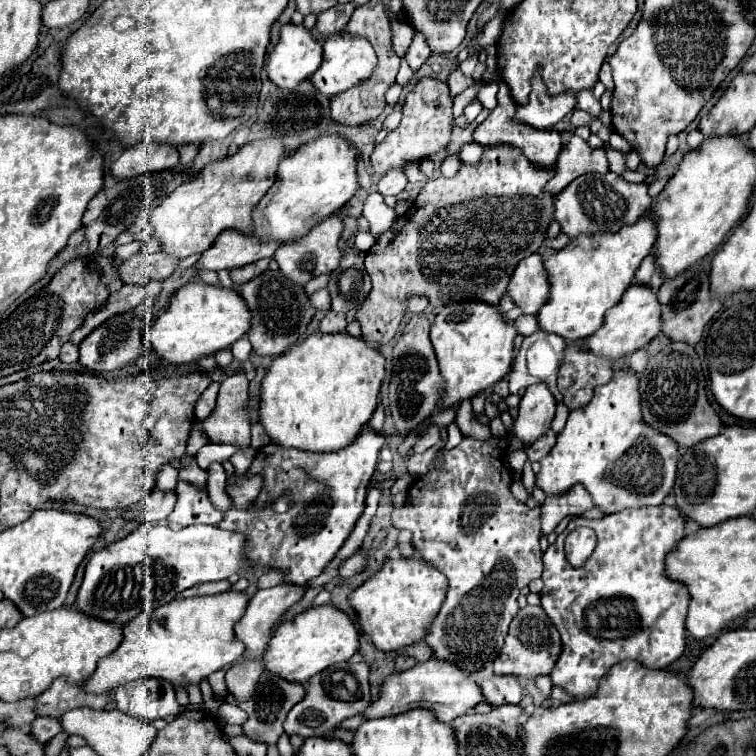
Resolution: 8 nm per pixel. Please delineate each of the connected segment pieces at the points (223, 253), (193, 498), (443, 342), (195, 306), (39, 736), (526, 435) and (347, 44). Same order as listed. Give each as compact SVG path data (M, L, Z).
M223 231L219 239L209 247L195 269L235 269L255 263L263 257L273 257L281 243L263 243L255 235L239 235L239 231Z
M179 479L177 487L177 503L171 515L167 517L167 523L175 523L181 527L189 525L219 525L223 521L223 515L209 499L207 487L195 487L189 481Z
M479 299L447 303L431 325L431 343L445 379L445 393L439 405L457 407L463 399L471 399L501 381L513 365L515 337L517 329L505 319L497 305L479 303Z
M191 281L183 285L173 297L165 313L159 315L155 325L149 331L149 345L151 349L163 357L169 363L191 363L199 357L213 355L221 349L231 347L235 341L239 341L247 331L251 329L251 313L247 311L247 303L243 303L243 297L235 289L219 287L219 285L207 285L207 283L197 283Z
M37 717L33 721L33 737L41 743L47 743L51 737L61 733L63 727L59 727L59 719L49 719L49 717Z
M535 383L527 387L519 403L519 415L513 423L513 433L523 443L537 441L545 431L549 431L551 421L555 417L555 405L557 401L549 385Z
M347 31L343 33L335 33L335 35L329 35L325 39L325 45L323 45L323 63L321 67L311 75L311 81L315 85L315 89L325 95L325 97L333 97L341 91L347 91L349 87L357 85L359 81L367 79L375 67L375 61L377 61L377 55L375 55L375 49L371 47L371 43L359 35L351 35Z

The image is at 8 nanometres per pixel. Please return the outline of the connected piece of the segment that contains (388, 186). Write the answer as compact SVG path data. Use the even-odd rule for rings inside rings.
M391 169L387 171L387 175L383 175L377 183L377 191L381 195L399 195L401 191L405 191L407 187L407 177L403 173L403 169Z

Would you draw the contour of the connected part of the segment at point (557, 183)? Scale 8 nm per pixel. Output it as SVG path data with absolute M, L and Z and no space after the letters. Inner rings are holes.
M573 135L571 141L559 153L559 159L557 159L557 165L555 165L555 177L547 183L545 189L549 193L557 195L579 175L607 173L607 171L609 171L607 149L605 147L593 149L579 135Z

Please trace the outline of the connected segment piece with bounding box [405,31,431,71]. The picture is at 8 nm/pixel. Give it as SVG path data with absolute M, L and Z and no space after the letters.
M415 31L415 37L413 37L413 43L407 51L407 63L411 65L411 69L419 69L431 55L431 49L427 47L427 39L423 39L423 35L419 35L419 31Z

